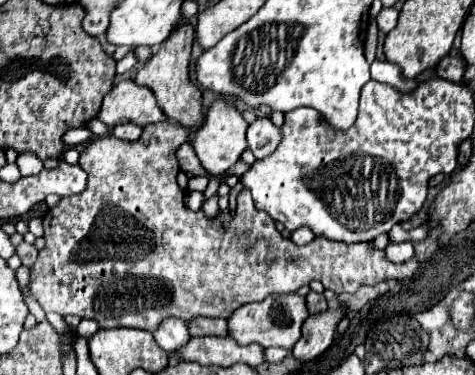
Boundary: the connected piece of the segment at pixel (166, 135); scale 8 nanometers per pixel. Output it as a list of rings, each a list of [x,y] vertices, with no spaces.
[[[166,119],[166,123],[152,123],[152,125],[144,127],[142,137],[138,141],[122,141],[122,139],[106,135],[102,139],[92,139],[86,145],[86,149],[80,153],[80,167],[88,173],[88,187],[80,195],[62,197],[62,201],[58,203],[58,207],[54,207],[54,209],[50,209],[46,213],[46,217],[44,217],[44,239],[46,239],[46,247],[40,251],[36,263],[30,269],[30,291],[38,299],[38,303],[42,305],[44,311],[54,311],[54,313],[60,313],[62,317],[64,315],[78,315],[78,317],[94,319],[100,325],[100,329],[134,327],[134,329],[144,329],[144,331],[154,333],[156,327],[160,327],[160,323],[164,319],[170,319],[170,317],[182,319],[186,323],[192,321],[192,319],[196,319],[196,317],[210,317],[210,319],[212,317],[222,317],[222,319],[228,319],[228,315],[232,315],[232,311],[236,311],[238,307],[242,307],[246,303],[262,301],[268,295],[296,293],[300,287],[310,285],[312,281],[320,281],[326,289],[330,289],[334,293],[350,293],[350,295],[354,295],[362,285],[376,285],[376,283],[382,283],[382,281],[388,281],[388,279],[400,281],[400,279],[412,277],[418,271],[420,263],[418,263],[416,257],[410,259],[410,261],[404,261],[404,263],[390,263],[386,259],[386,253],[382,249],[376,249],[372,243],[352,243],[352,245],[346,245],[346,243],[324,239],[324,237],[314,237],[308,245],[298,247],[290,239],[282,237],[282,233],[276,229],[274,219],[268,213],[258,211],[254,207],[250,191],[244,191],[244,189],[238,195],[238,205],[236,205],[234,211],[228,207],[224,211],[218,211],[216,217],[202,215],[202,211],[190,211],[184,205],[184,195],[186,193],[184,193],[184,189],[176,181],[176,175],[180,171],[180,165],[178,165],[178,159],[176,159],[176,151],[178,151],[178,147],[182,143],[188,141],[188,133],[190,131],[186,127],[182,127],[178,121]]]

